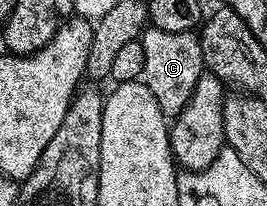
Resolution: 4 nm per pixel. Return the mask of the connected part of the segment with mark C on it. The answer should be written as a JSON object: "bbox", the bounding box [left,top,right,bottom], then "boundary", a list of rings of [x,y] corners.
{"bbox":[140,26,204,118],"boundary":[[[153,26],[147,27],[140,39],[144,46],[144,70],[142,71],[144,83],[152,90],[160,110],[166,113],[167,117],[174,118],[182,111],[189,99],[192,98],[197,80],[204,71],[201,39],[194,32],[169,32]]]}

